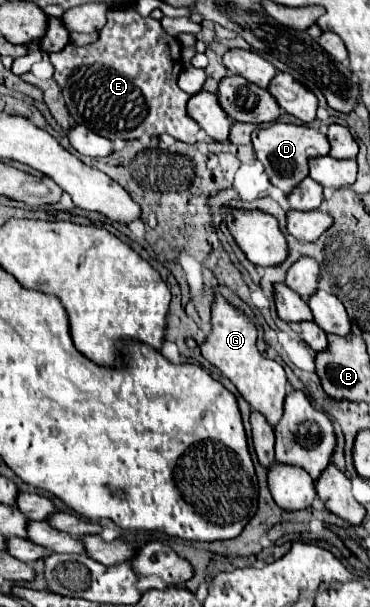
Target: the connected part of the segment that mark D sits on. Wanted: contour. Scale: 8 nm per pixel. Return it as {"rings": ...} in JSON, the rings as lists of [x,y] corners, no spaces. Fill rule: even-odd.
{"rings":[[[275,123],[267,129],[255,129],[251,133],[251,141],[253,141],[255,155],[263,163],[269,181],[287,195],[309,175],[309,165],[307,165],[309,159],[323,157],[329,153],[327,137],[321,131],[305,127],[305,125]]]}

